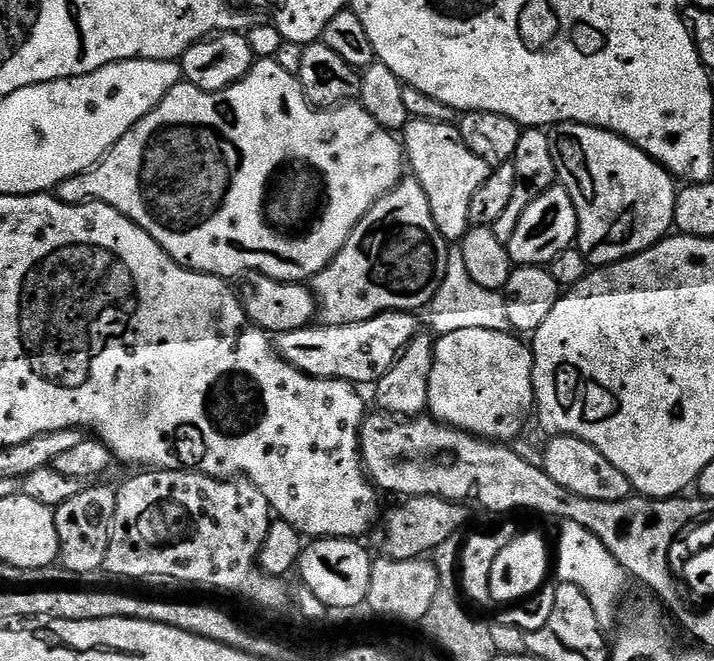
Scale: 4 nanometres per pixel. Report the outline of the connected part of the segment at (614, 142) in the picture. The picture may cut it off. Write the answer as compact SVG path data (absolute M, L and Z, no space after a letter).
M554 124L547 129L547 134L559 187L570 194L576 207L578 226L575 243L589 265L607 266L617 260L637 256L673 231L678 184L672 173L665 170L657 160L651 160L629 140L589 124Z

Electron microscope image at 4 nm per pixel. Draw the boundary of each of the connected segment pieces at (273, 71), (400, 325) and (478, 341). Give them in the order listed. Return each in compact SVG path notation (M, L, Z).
M260 58L239 82L217 92L207 92L187 82L176 84L174 90L162 98L160 105L142 117L96 167L62 182L58 189L58 199L63 204L86 204L89 201L109 204L142 230L146 230L146 234L150 234L150 238L154 238L154 242L158 242L158 246L162 246L162 250L166 250L174 262L191 272L205 272L208 276L221 278L239 278L246 272L261 272L263 276L287 284L299 284L311 281L313 276L327 268L342 250L346 238L358 221L372 209L377 200L381 200L400 183L406 172L406 157L401 141L392 136L395 135L389 129L378 126L378 122L374 122L374 118L370 118L370 114L358 102L342 104L338 108L313 108L312 103L302 94L302 86L296 77L286 74L286 70L278 66L275 58Z
M383 312L369 320L334 326L309 326L279 333L274 343L281 358L307 376L348 380L357 386L375 385L390 370L399 353L418 334L417 317L410 312Z
M454 330L440 336L432 350L432 365L428 378L427 411L442 424L462 429L481 439L510 442L525 426L528 415L533 415L536 395L532 389L532 350L511 331Z

